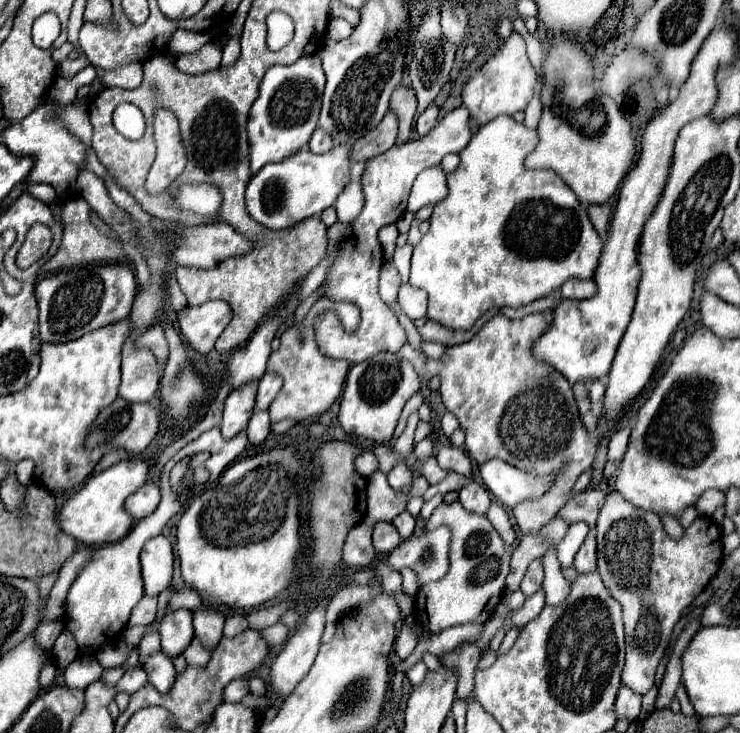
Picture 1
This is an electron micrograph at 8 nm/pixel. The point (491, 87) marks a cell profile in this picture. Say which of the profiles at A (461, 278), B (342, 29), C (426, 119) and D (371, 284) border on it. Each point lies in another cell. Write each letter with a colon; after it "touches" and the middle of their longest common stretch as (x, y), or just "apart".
A: touches (494, 118)
B: apart
C: apart
D: touches (468, 113)

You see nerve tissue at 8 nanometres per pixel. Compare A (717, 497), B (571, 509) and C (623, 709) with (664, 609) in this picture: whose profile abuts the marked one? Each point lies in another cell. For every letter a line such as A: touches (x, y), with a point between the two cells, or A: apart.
A: touches (705, 515)
B: touches (600, 510)
C: touches (631, 690)

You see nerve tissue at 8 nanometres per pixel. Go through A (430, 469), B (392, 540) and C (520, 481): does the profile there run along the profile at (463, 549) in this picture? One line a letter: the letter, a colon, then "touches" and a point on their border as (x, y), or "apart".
A: apart
B: apart
C: apart

